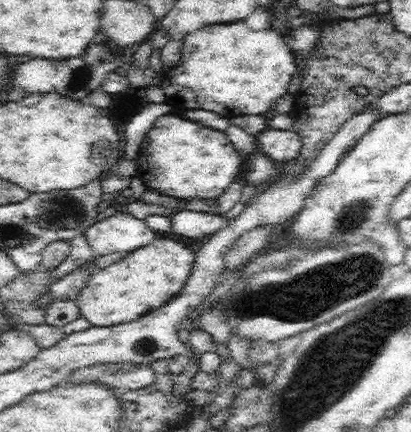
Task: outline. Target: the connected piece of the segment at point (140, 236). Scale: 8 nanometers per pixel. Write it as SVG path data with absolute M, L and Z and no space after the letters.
M125 207L115 214L94 220L83 233L93 254L101 256L109 252L128 252L151 244L155 232L147 226L143 215L133 216Z

